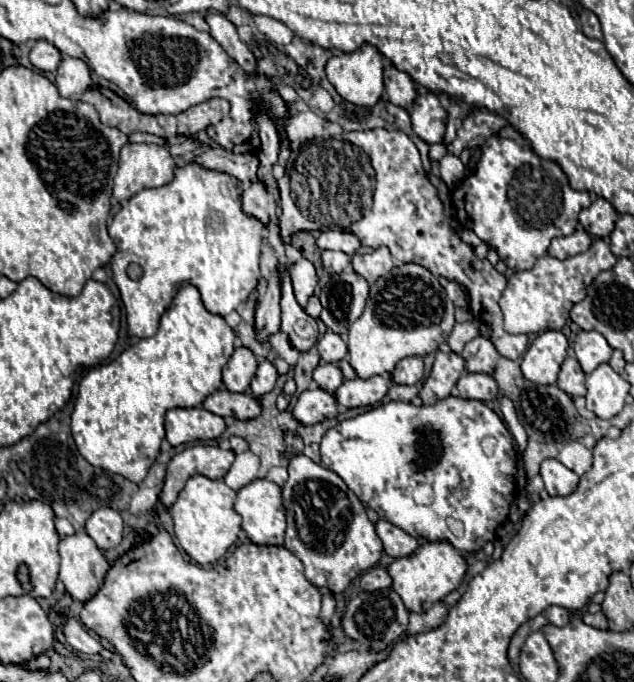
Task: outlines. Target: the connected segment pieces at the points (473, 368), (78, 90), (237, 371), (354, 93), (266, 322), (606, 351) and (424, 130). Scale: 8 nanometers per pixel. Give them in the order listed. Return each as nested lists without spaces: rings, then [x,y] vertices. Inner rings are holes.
[[[475,337],[465,345],[461,357],[465,359],[465,369],[469,373],[487,373],[487,375],[491,375],[495,365],[497,365],[499,353],[495,351],[495,347],[489,339]]]
[[[63,55],[63,61],[57,69],[55,87],[67,99],[77,99],[85,89],[91,87],[91,71],[89,65],[81,59],[73,59]]]
[[[239,347],[231,355],[227,367],[223,369],[223,383],[233,393],[245,393],[249,389],[255,371],[257,371],[255,355],[249,349]]]
[[[361,45],[353,53],[333,55],[327,61],[325,73],[331,85],[337,89],[337,93],[353,105],[369,107],[369,105],[375,105],[383,95],[383,57],[373,45]]]
[[[277,273],[273,279],[269,279],[267,291],[257,303],[257,311],[255,311],[255,329],[261,341],[269,341],[269,337],[277,333],[281,327],[279,299],[281,299],[281,293],[279,293],[279,273]]]
[[[579,331],[573,349],[575,349],[577,361],[585,373],[591,373],[601,363],[607,363],[613,353],[607,339],[597,331]]]
[[[433,93],[419,95],[413,105],[411,113],[413,129],[415,133],[429,145],[441,143],[445,135],[445,121],[447,121],[447,111],[441,107],[439,99]]]

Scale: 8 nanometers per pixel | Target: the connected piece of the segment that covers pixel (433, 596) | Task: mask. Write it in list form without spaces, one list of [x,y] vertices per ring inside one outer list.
[[[439,541],[425,543],[415,553],[411,553],[409,557],[395,559],[387,567],[387,573],[393,579],[395,593],[405,603],[407,611],[413,611],[413,613],[427,611],[433,603],[441,601],[445,595],[449,595],[451,591],[455,591],[459,587],[459,583],[463,581],[465,571],[467,571],[467,563],[459,555],[459,551],[453,545],[439,543]]]

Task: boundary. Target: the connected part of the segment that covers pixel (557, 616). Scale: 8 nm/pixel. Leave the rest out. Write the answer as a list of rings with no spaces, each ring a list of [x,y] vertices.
[[[549,607],[545,609],[545,617],[557,627],[565,627],[569,623],[569,611],[565,607]]]

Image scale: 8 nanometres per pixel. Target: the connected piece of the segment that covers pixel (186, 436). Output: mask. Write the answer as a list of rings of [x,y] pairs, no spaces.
[[[203,407],[169,409],[165,415],[165,435],[173,447],[195,441],[211,441],[217,439],[223,431],[223,417],[217,417]]]

